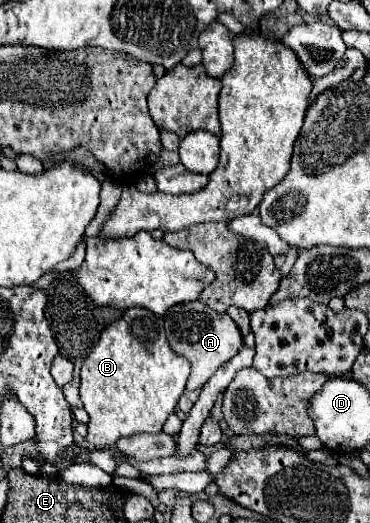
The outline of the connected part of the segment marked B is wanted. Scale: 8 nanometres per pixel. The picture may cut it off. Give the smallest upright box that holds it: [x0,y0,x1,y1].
[80,307,190,449]

